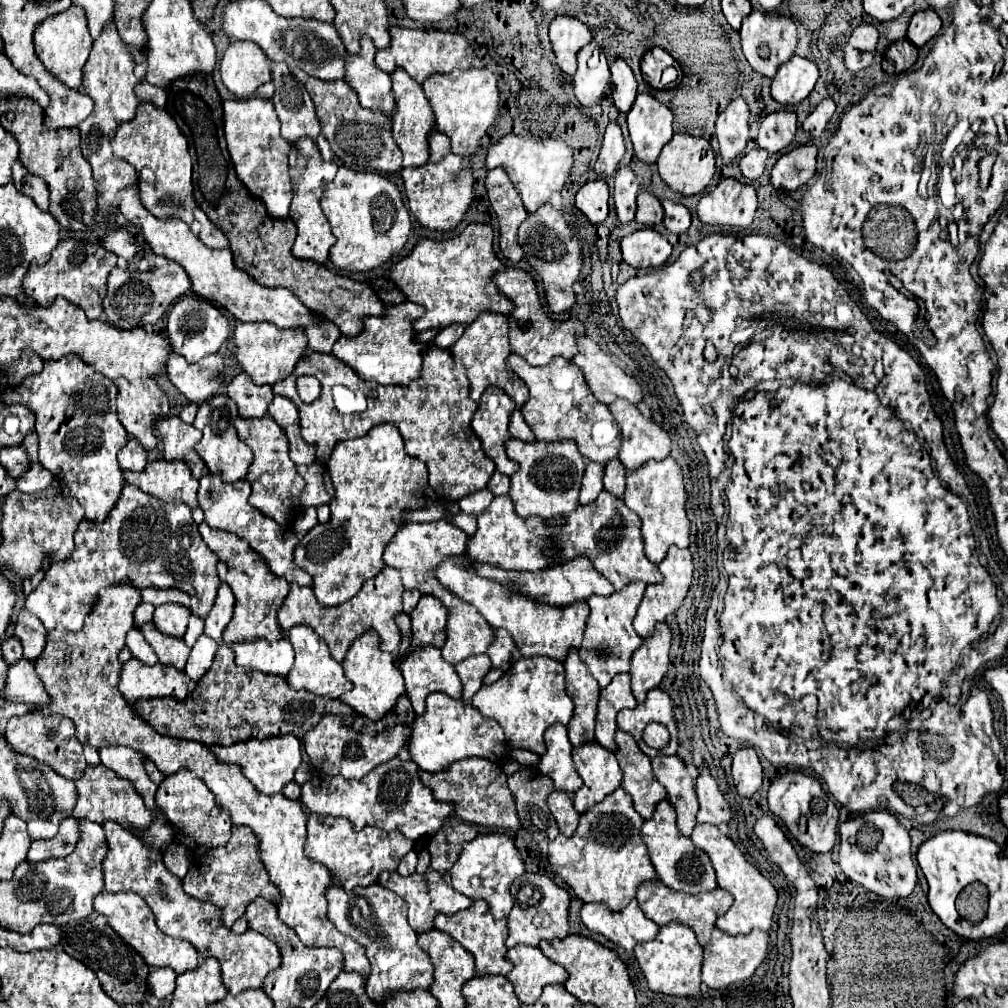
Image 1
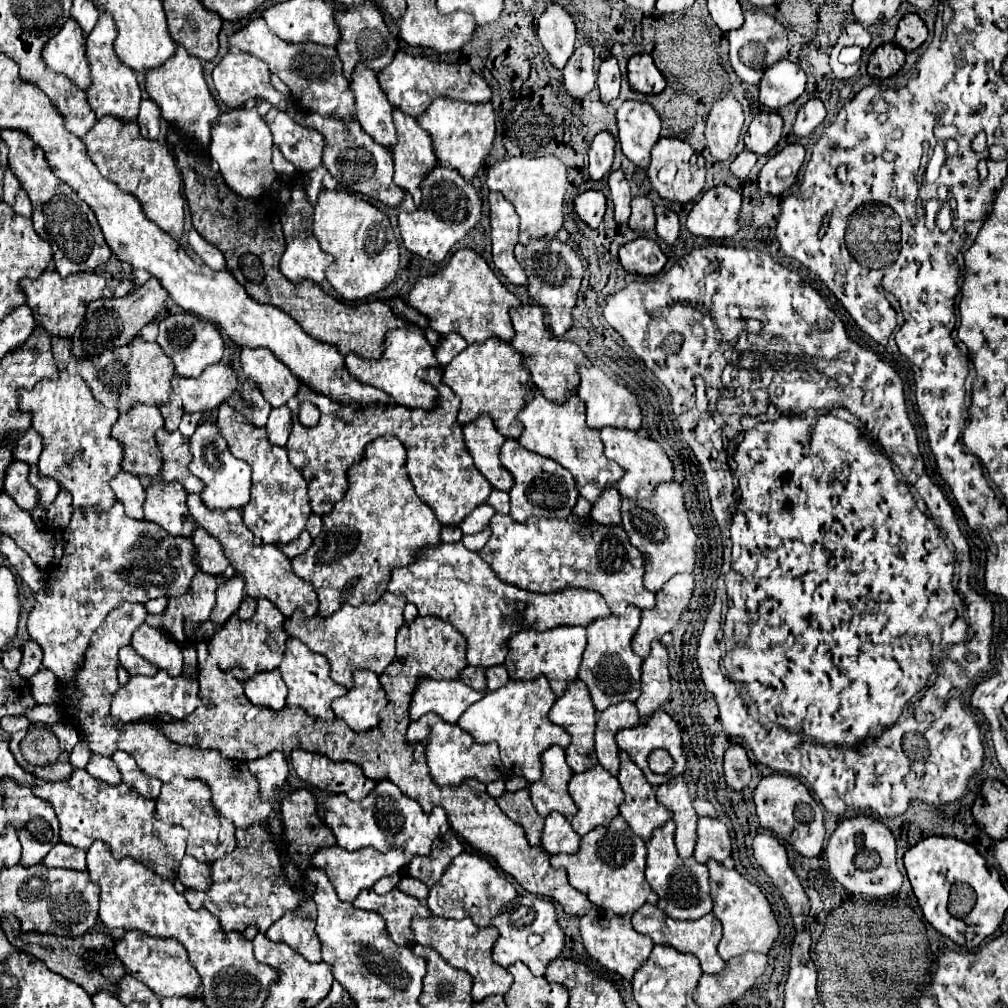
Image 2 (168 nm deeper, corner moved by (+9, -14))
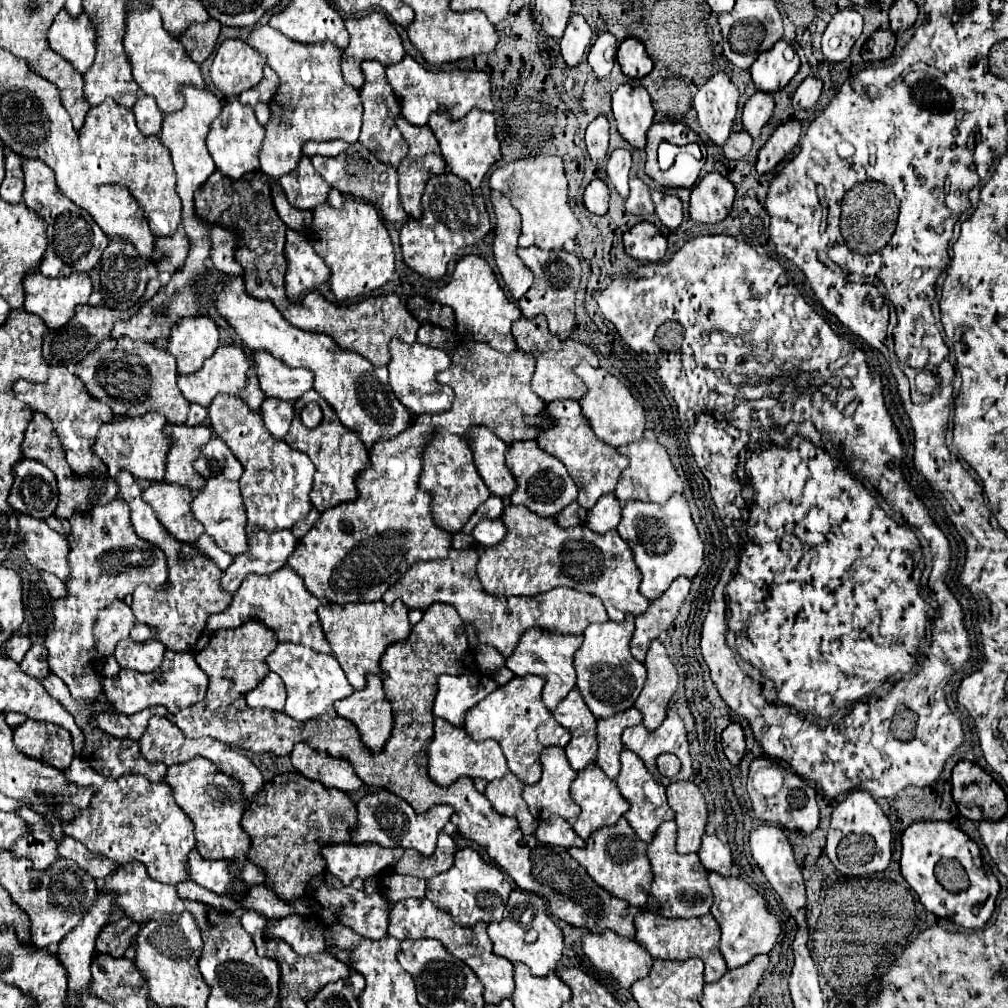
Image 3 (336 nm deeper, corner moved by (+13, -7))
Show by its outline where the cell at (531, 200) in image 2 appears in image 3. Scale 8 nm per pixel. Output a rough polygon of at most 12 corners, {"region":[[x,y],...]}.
{"region":[[563,161],[497,167],[491,189],[523,217],[521,247],[559,249],[581,231]]}

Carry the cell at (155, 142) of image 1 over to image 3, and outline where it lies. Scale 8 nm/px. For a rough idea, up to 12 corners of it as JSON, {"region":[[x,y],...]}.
{"region":[[107,99],[79,131],[87,169],[121,183],[157,237],[181,221],[171,155]]}

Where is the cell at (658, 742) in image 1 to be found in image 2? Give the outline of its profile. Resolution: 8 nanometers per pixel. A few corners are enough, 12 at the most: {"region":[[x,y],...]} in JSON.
{"region":[[653,750],[649,768],[655,774],[667,774],[673,758],[665,750]]}

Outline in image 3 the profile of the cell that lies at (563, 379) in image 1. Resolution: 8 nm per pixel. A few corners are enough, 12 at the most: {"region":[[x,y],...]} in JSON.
{"region":[[575,399],[523,417],[591,509],[629,465],[599,441]]}

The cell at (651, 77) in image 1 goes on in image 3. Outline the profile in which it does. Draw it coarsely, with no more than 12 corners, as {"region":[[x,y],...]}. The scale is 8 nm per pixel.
{"region":[[635,37],[619,45],[617,61],[629,79],[653,71],[645,45]]}

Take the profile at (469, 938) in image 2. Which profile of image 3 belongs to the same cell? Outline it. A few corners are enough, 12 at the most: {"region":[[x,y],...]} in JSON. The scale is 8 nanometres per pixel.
{"region":[[427,899],[391,905],[389,935],[437,939],[483,983],[485,1003],[513,993],[513,965],[487,925],[457,925]]}

